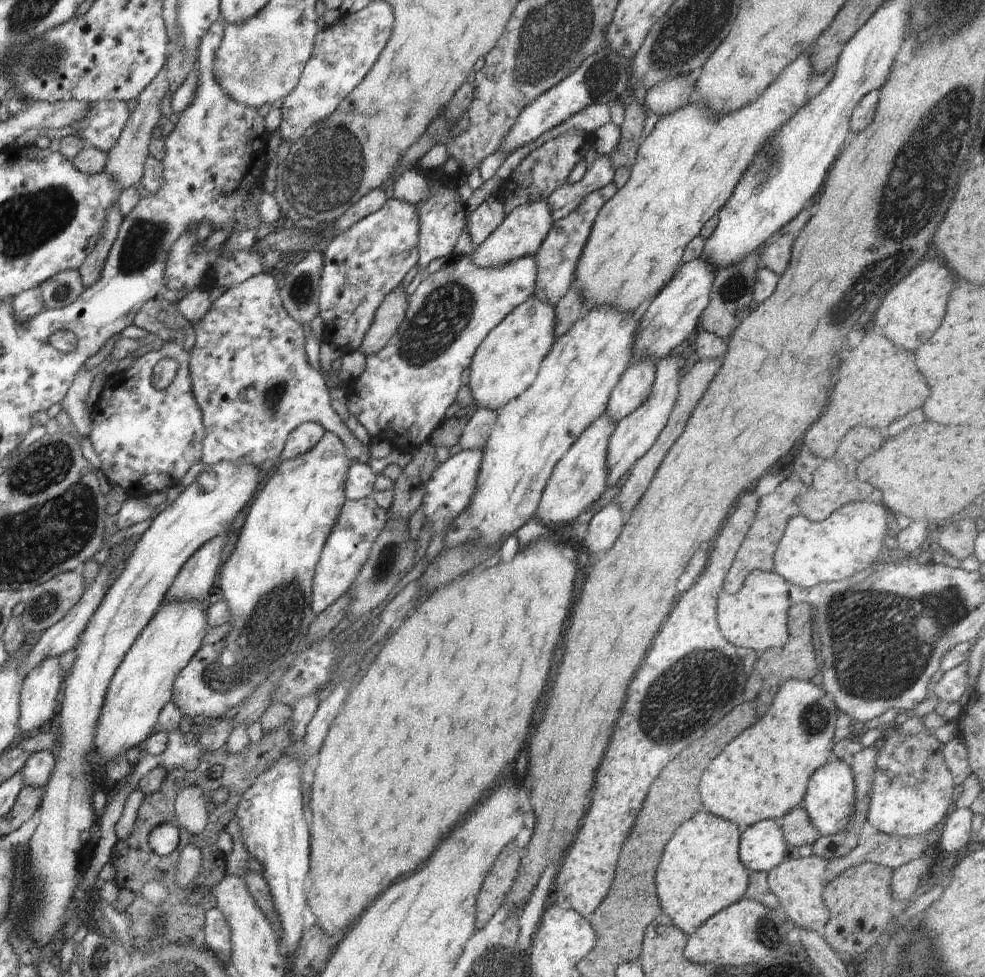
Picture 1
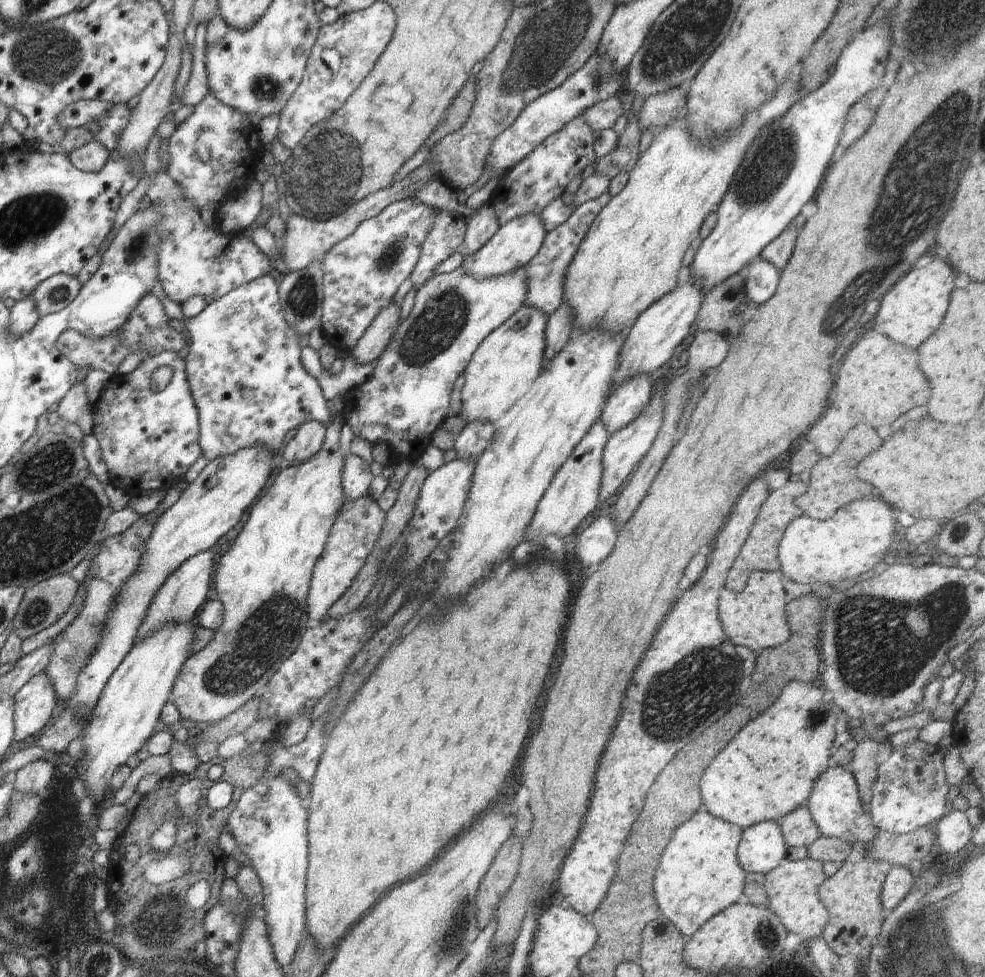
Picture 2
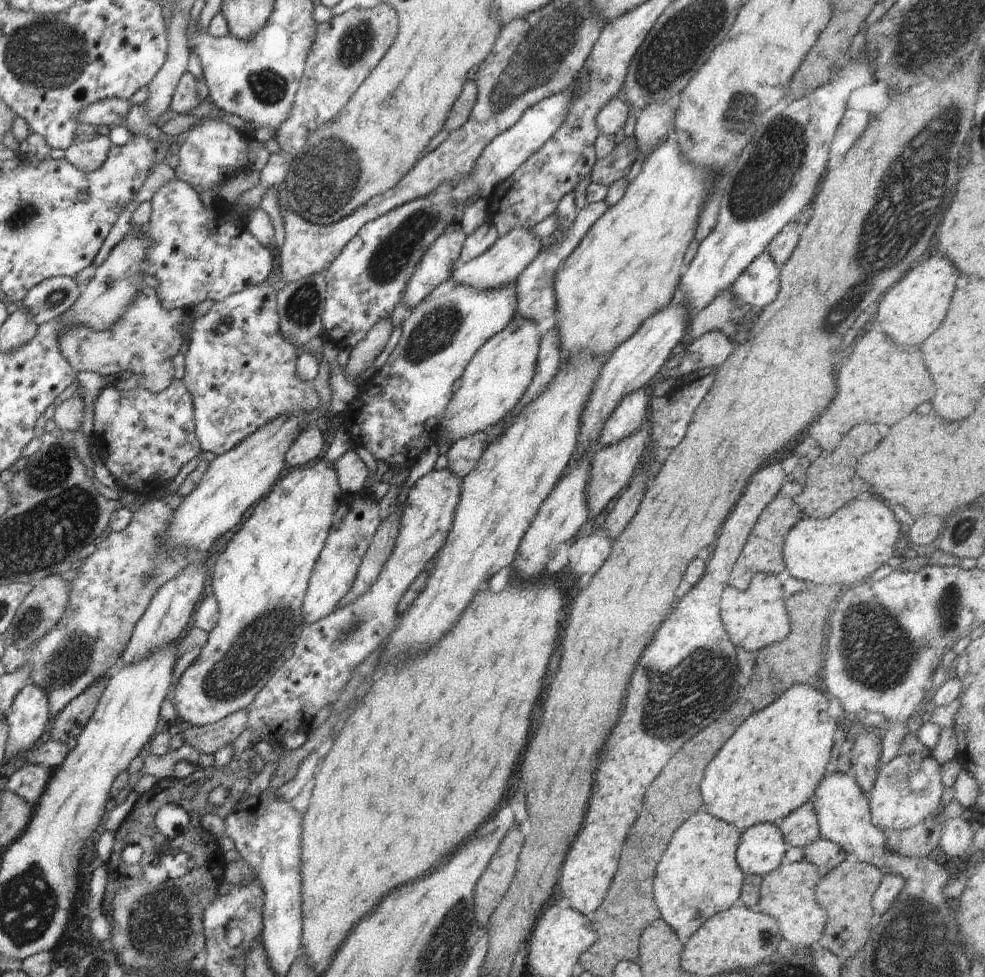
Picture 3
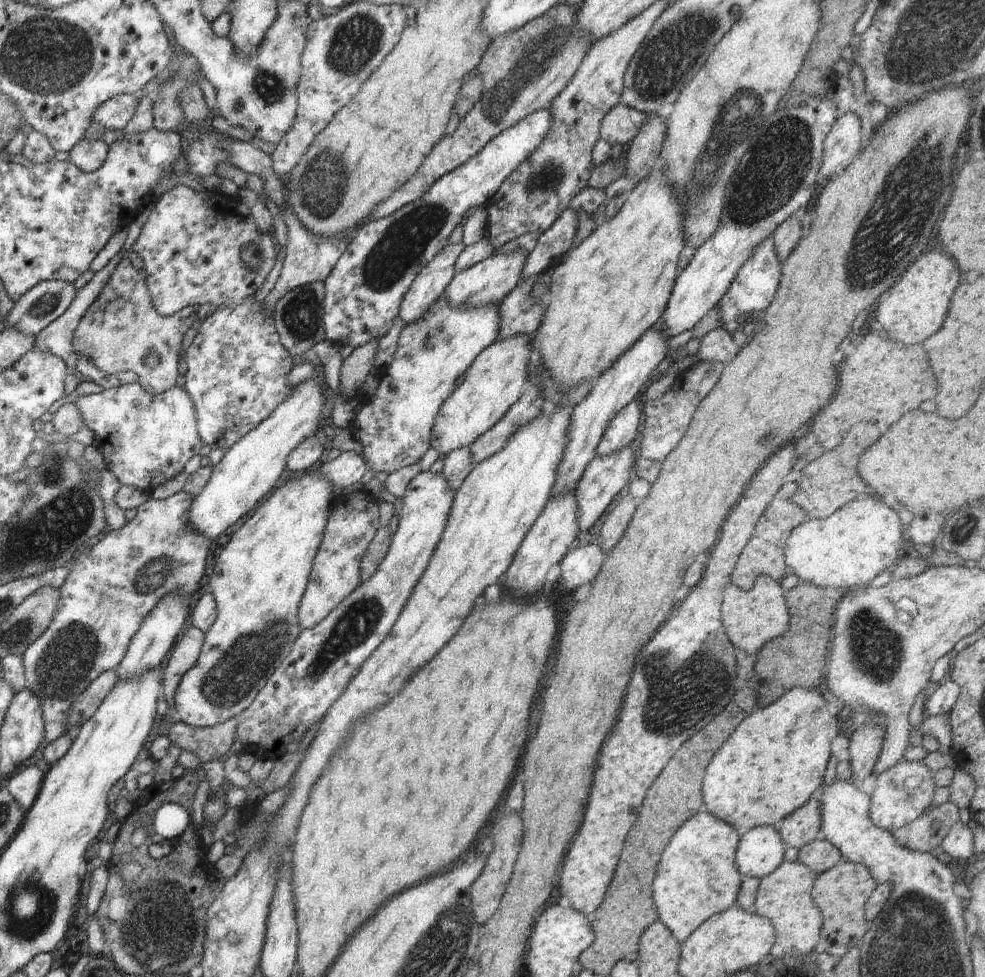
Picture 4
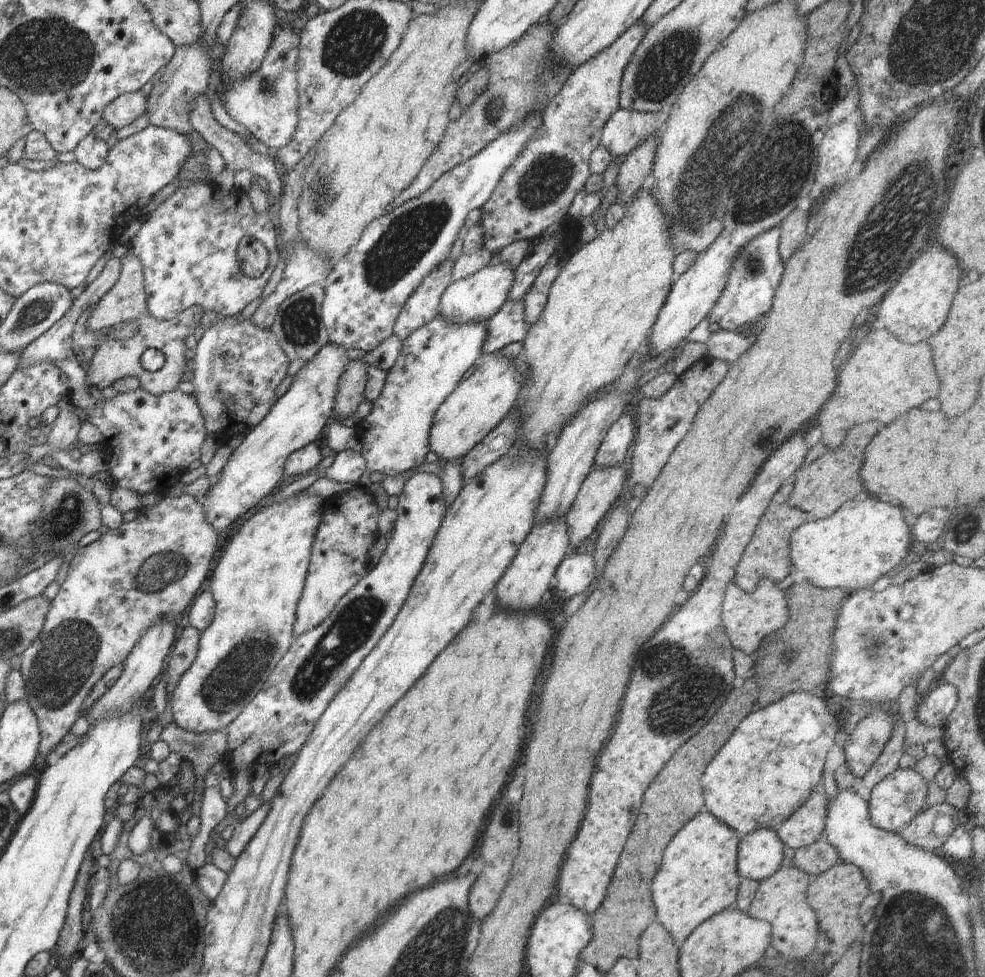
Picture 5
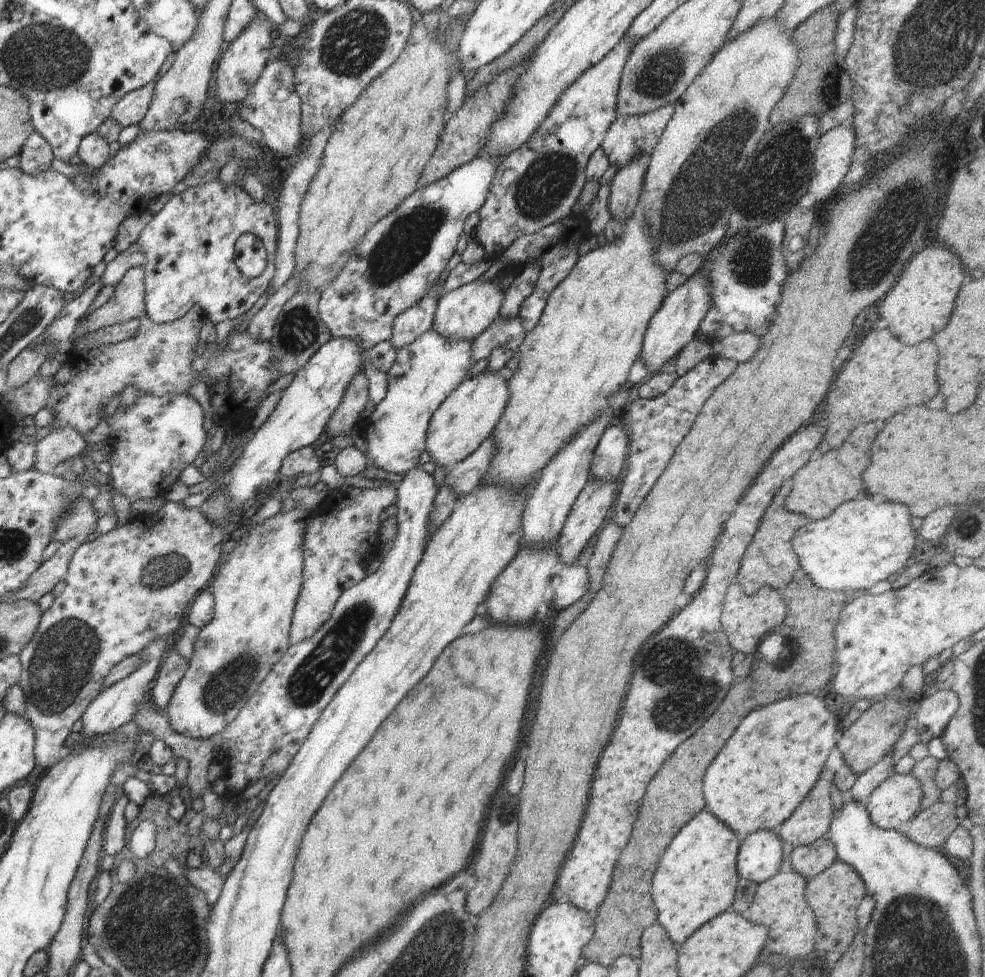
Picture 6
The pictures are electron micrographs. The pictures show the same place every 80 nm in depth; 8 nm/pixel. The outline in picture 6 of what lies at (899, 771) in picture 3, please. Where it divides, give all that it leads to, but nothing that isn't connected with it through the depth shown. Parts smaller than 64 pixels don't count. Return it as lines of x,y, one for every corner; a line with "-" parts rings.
894,772
865,802
871,821
881,829
897,828
912,819
920,810
922,789
919,781
910,775

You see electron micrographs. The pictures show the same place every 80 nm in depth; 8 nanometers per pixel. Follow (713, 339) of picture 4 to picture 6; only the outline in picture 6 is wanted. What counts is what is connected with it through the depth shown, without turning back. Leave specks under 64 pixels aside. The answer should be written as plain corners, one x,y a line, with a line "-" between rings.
750,331
729,334
722,340
711,342
714,355
725,359
735,360
737,363
750,360
750,356
754,356
754,352
758,350
758,336

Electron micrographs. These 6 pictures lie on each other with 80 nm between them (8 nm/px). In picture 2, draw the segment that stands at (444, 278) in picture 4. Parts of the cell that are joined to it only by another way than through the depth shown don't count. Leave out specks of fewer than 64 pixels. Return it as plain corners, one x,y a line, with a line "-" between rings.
435,210
433,227
421,246
419,261
409,276
417,290
426,284
435,274
434,270
446,258
450,258
463,243
467,229
467,220
458,212
449,213

